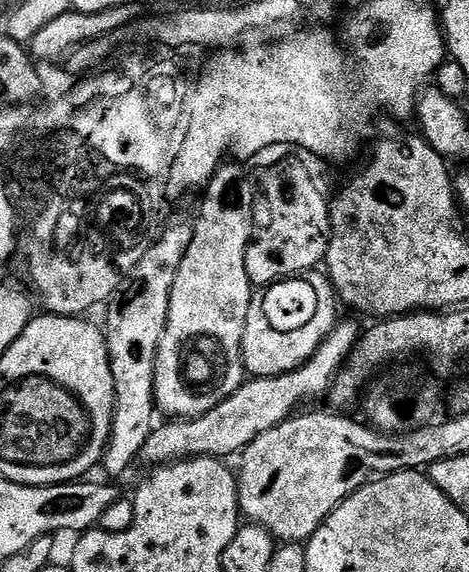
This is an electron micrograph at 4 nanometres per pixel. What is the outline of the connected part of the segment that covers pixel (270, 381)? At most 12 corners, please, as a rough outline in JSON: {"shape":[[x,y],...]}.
{"shape":[[336,321],[304,366],[244,381],[151,431],[139,462],[230,459],[328,393],[361,329]]}

